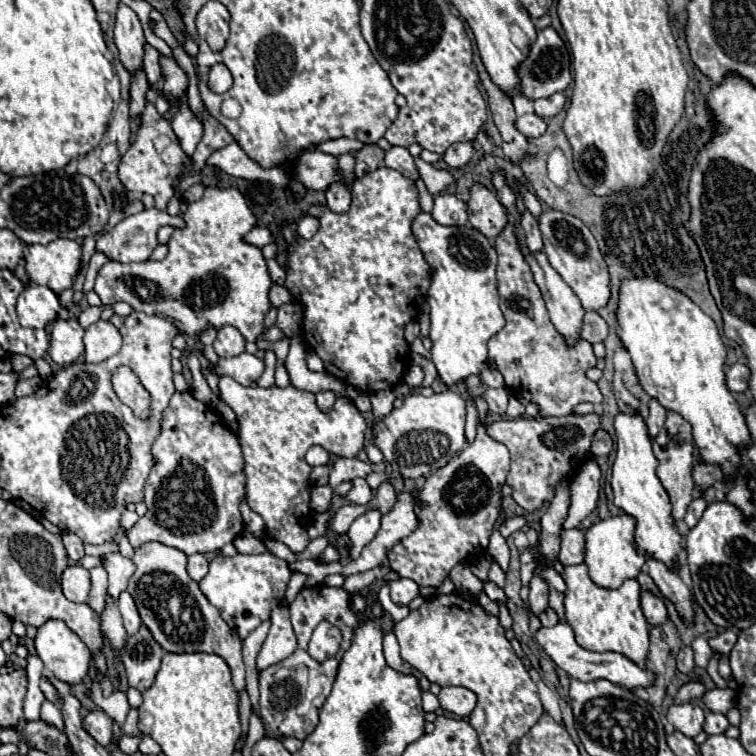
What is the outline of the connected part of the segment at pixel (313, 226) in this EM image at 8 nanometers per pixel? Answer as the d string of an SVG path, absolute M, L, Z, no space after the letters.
M303 217L299 223L299 233L303 237L311 237L319 229L319 221L315 217Z

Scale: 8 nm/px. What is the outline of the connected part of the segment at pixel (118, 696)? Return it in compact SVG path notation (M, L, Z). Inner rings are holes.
M91 683L91 699L109 717L113 717L119 727L125 723L125 717L127 717L127 711L129 711L126 693L116 689L109 698L105 698L103 697L103 693L101 693L101 683Z

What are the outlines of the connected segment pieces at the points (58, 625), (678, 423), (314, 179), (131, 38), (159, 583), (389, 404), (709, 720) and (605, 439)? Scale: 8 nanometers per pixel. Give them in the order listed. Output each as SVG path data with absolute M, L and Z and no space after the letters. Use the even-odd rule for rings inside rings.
M51 619L41 625L35 637L35 647L45 669L59 681L75 685L87 677L93 655L63 621Z
M675 411L667 413L667 421L659 435L653 439L653 451L659 459L657 467L657 477L661 479L663 487L667 489L671 503L673 503L673 517L683 519L689 503L693 501L693 465L695 465L695 445L693 445L693 435L691 435L691 425Z
M305 151L299 163L293 167L293 177L299 179L307 189L325 191L329 183L337 181L337 159L321 151Z
M119 5L117 11L117 25L115 25L115 45L119 51L119 59L125 65L125 69L135 75L143 71L143 47L145 47L145 35L143 27L135 15L133 9L127 5Z
M145 543L135 549L133 563L137 565L137 569L129 579L127 591L135 599L139 615L151 629L157 643L169 653L203 651L223 657L231 669L235 689L241 691L245 687L241 639L237 633L233 633L233 629L229 629L219 611L201 593L199 585L187 575L187 555L161 543Z
M385 389L385 391L377 391L371 395L371 406L373 419L381 419L385 415L389 415L393 411L393 401L395 401L395 393L393 389Z
M711 711L705 713L705 733L707 735L721 735L727 731L727 727L729 727L729 721L725 715L711 713Z
M599 429L593 437L593 443L591 443L591 453L593 455L609 455L613 449L613 439L607 431Z

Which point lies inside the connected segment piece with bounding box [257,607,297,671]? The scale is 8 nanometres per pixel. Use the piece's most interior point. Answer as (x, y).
(280, 643)

